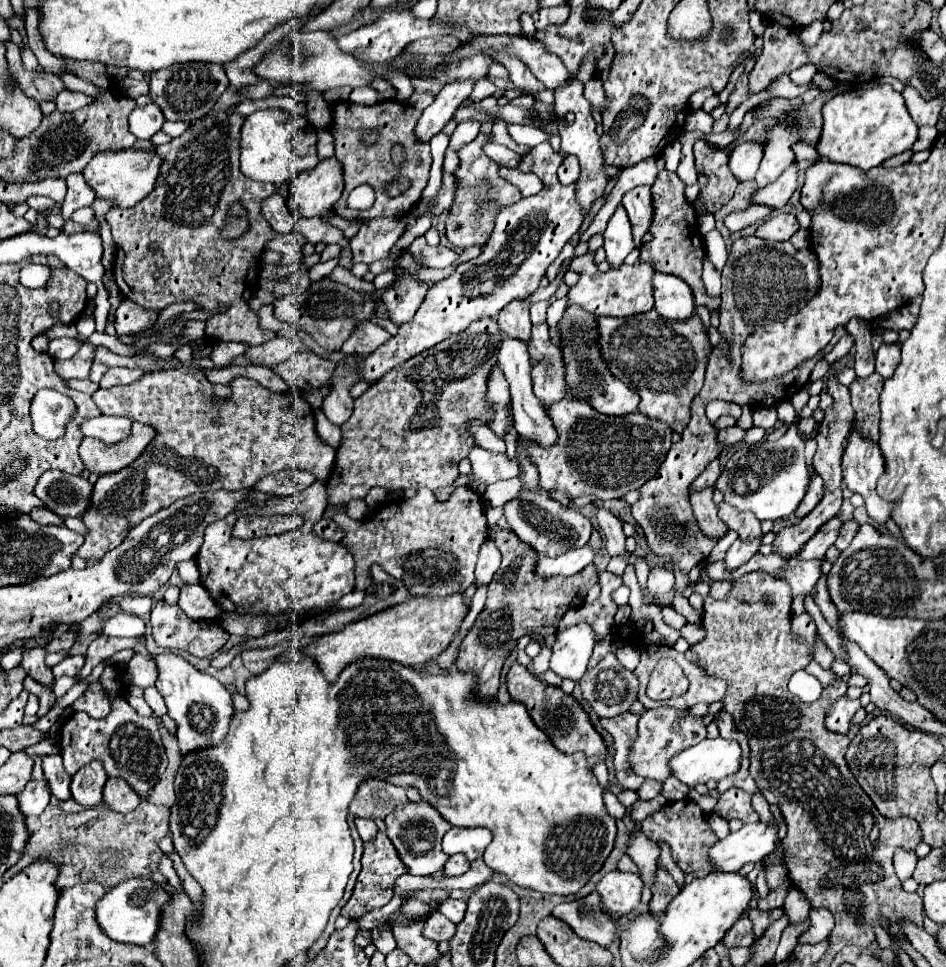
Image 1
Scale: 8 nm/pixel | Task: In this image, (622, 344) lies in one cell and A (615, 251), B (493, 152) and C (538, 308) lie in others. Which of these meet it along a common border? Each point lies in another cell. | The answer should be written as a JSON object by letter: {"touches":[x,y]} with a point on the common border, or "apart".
{"A":"apart","B":"apart","C":"apart"}

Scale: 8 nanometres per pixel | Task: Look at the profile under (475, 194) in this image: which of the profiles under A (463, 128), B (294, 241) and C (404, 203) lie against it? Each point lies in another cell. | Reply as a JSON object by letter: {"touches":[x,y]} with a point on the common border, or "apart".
{"A":{"touches":[468,143]},"B":"apart","C":"apart"}

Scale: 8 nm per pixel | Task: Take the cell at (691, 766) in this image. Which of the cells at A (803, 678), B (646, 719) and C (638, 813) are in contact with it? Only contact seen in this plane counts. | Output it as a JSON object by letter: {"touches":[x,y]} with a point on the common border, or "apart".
{"A":"apart","B":{"touches":[680,752]},"C":"apart"}

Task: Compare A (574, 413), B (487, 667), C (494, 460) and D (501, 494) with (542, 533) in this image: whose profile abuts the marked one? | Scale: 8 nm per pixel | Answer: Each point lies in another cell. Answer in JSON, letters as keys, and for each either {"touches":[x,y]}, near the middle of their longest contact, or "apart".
{"A":{"touches":[536,468]},"B":{"touches":[524,542]},"C":{"touches":[518,466]},"D":{"touches":[518,492]}}

